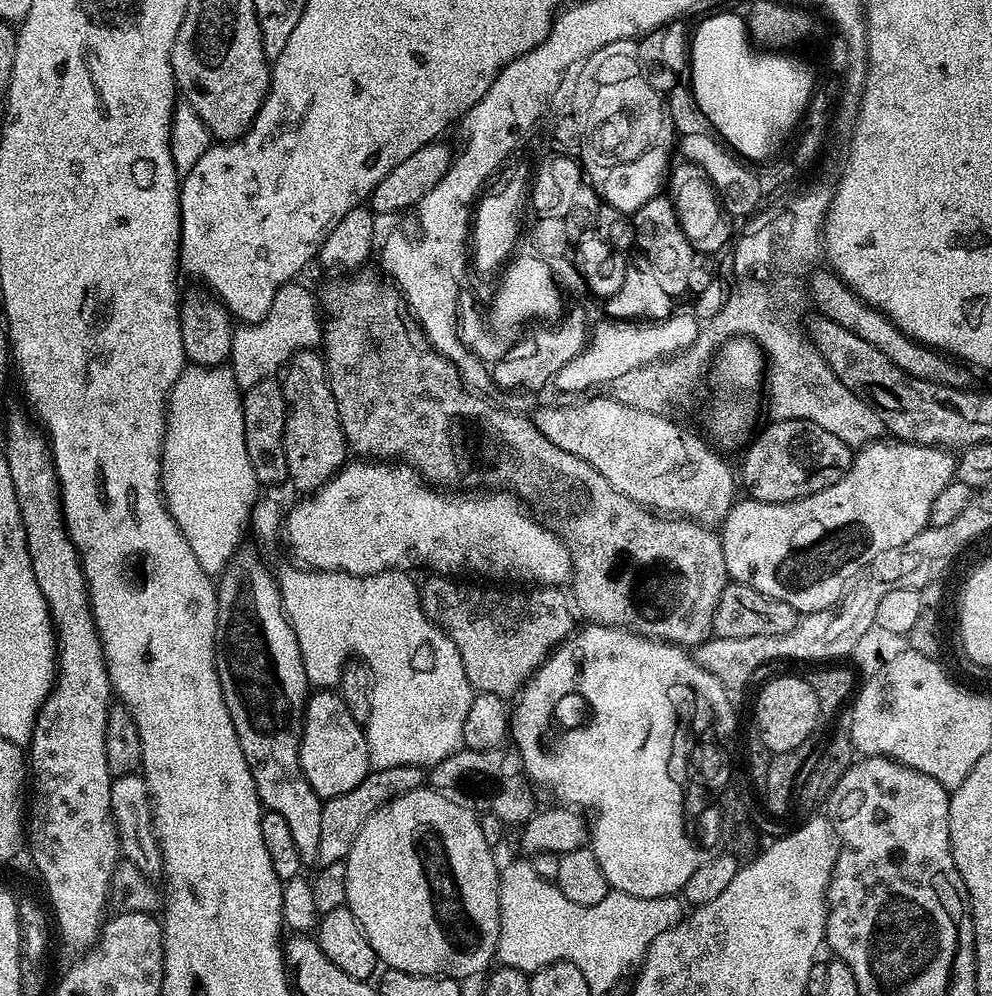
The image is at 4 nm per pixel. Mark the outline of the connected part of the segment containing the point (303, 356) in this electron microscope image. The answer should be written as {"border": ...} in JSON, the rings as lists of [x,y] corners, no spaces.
{"border":[[[301,348],[293,353],[283,369],[282,383],[286,402],[284,449],[288,479],[291,487],[296,487],[300,494],[311,494],[336,475],[350,456],[323,355],[312,348]]]}

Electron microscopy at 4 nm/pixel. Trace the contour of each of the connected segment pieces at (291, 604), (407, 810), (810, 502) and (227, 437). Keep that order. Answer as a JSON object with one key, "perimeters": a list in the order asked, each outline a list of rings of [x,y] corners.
{"perimeters":[[[[288,566],[284,573],[279,573],[280,597],[286,618],[298,638],[298,650],[302,650],[302,666],[306,670],[309,685],[316,690],[332,690],[340,683],[340,675],[345,664],[353,658],[359,658],[367,664],[372,672],[372,713],[366,725],[368,737],[368,762],[373,769],[389,768],[390,766],[431,766],[437,760],[444,760],[450,754],[461,751],[464,739],[462,725],[466,722],[466,713],[470,710],[470,702],[474,695],[471,682],[466,678],[466,670],[462,666],[462,658],[458,654],[458,646],[424,613],[420,604],[420,590],[417,581],[412,581],[407,571],[393,570],[379,572],[373,576],[351,576],[345,572],[313,572],[299,566]]],[[[431,786],[414,790],[410,794],[402,794],[394,798],[389,804],[383,804],[358,830],[358,838],[354,838],[354,846],[350,846],[348,858],[344,861],[346,866],[346,907],[358,918],[370,946],[374,950],[377,961],[385,969],[402,970],[406,974],[415,976],[451,976],[465,978],[476,976],[488,963],[493,963],[496,955],[496,943],[500,933],[500,874],[501,869],[496,868],[496,856],[493,845],[486,842],[482,834],[480,816],[466,806],[458,806],[450,796],[437,792]]],[[[881,438],[872,441],[871,444],[865,444],[863,448],[859,449],[853,455],[848,473],[838,482],[834,482],[834,486],[830,486],[818,494],[810,494],[801,500],[774,505],[770,502],[758,502],[751,498],[737,499],[733,503],[732,509],[726,514],[724,523],[718,532],[722,542],[722,554],[726,558],[729,581],[750,586],[754,590],[758,590],[758,594],[766,594],[771,600],[786,602],[790,606],[794,606],[797,613],[800,614],[832,607],[844,595],[845,588],[851,584],[854,577],[870,561],[878,558],[878,554],[882,554],[882,550],[891,550],[894,546],[902,546],[902,542],[910,542],[910,538],[914,538],[914,534],[929,527],[930,506],[934,506],[934,498],[938,498],[938,494],[942,494],[942,490],[946,490],[946,486],[952,483],[956,475],[956,461],[957,457],[946,448],[938,448],[930,444],[910,444],[895,438]]],[[[186,366],[178,382],[174,382],[172,392],[168,396],[164,425],[162,491],[164,503],[168,505],[168,513],[174,518],[178,530],[182,530],[190,550],[194,550],[198,566],[202,566],[202,570],[209,576],[219,577],[241,547],[240,539],[243,538],[244,532],[246,536],[246,529],[252,518],[252,507],[258,499],[254,466],[250,466],[250,454],[246,454],[242,389],[228,366]]]]}

